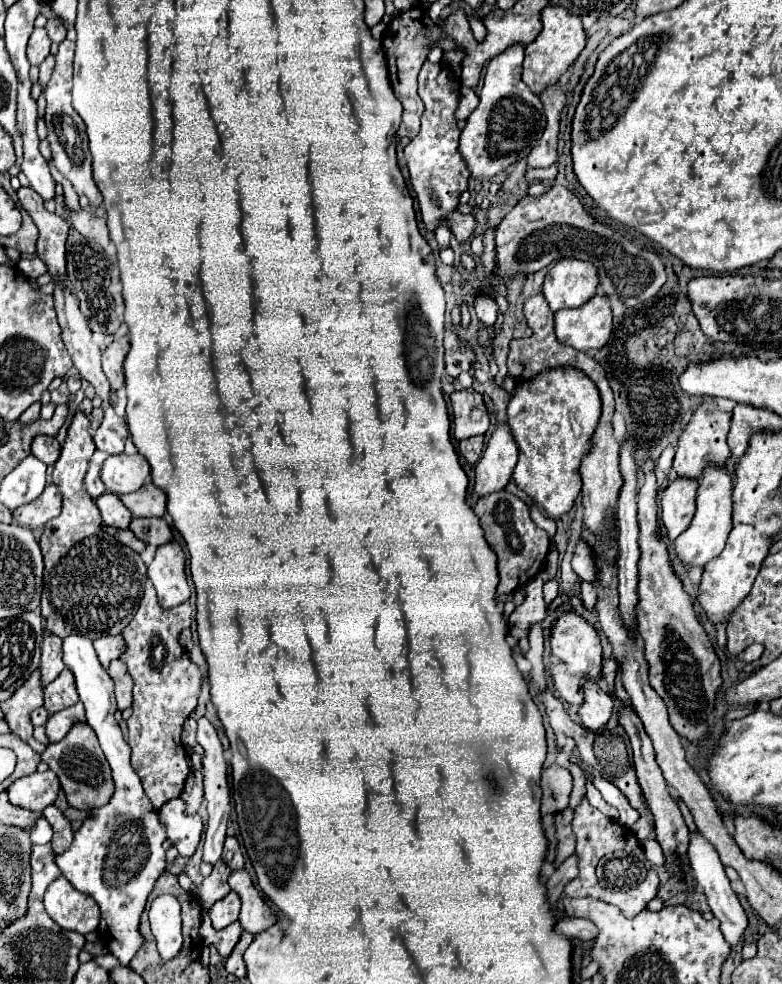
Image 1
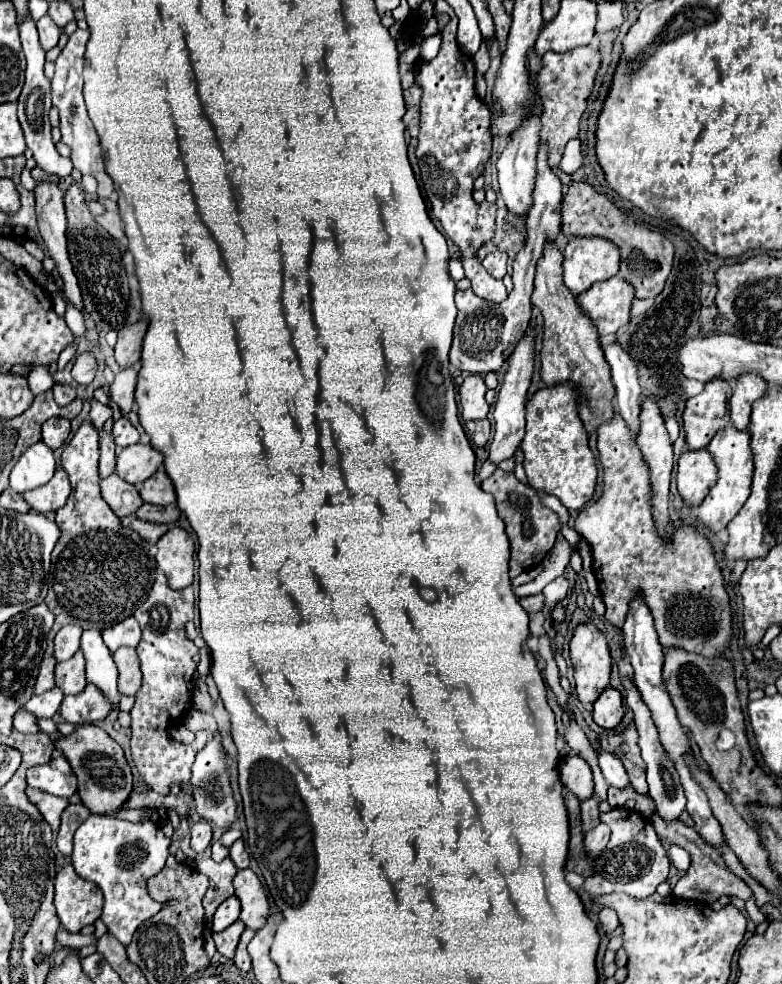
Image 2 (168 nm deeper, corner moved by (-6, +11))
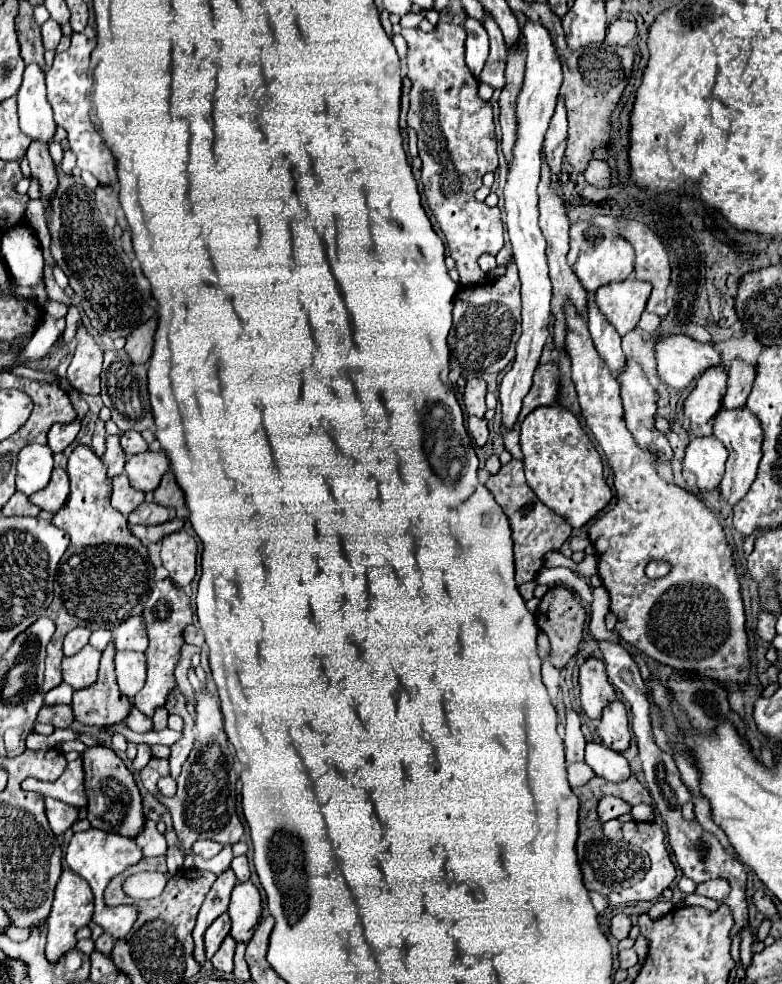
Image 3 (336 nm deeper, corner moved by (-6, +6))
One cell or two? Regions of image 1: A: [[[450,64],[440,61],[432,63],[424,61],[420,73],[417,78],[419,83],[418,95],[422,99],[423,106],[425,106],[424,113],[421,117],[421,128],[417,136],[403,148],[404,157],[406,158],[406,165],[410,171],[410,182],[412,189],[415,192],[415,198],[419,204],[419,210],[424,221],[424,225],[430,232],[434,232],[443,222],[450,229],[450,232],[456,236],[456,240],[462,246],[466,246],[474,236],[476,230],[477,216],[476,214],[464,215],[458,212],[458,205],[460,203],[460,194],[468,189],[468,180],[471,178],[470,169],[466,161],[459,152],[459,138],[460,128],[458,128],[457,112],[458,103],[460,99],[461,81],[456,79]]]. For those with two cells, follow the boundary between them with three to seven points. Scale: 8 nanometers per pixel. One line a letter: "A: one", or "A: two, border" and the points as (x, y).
A: one

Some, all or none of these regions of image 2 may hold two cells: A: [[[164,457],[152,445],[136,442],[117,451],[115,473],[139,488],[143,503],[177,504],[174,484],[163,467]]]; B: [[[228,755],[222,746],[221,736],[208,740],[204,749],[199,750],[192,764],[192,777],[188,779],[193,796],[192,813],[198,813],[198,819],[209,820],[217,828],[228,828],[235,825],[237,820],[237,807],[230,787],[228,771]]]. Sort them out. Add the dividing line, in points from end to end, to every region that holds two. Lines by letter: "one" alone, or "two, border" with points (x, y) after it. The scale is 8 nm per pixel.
A: two, border (162, 466), (149, 476), (137, 486)
B: one

